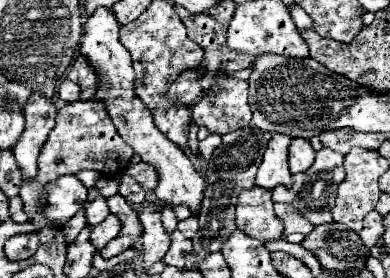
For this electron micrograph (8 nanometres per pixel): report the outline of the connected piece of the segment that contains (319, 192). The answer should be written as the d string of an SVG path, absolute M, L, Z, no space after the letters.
M322 148L320 152L316 152L316 162L300 174L294 174L294 186L290 190L286 188L274 188L272 190L272 198L274 202L284 202L284 204L296 204L296 208L300 208L300 212L304 212L306 220L310 220L314 226L332 222L332 208L334 208L334 200L336 200L336 192L338 192L338 184L344 180L344 154L334 152L330 148Z

